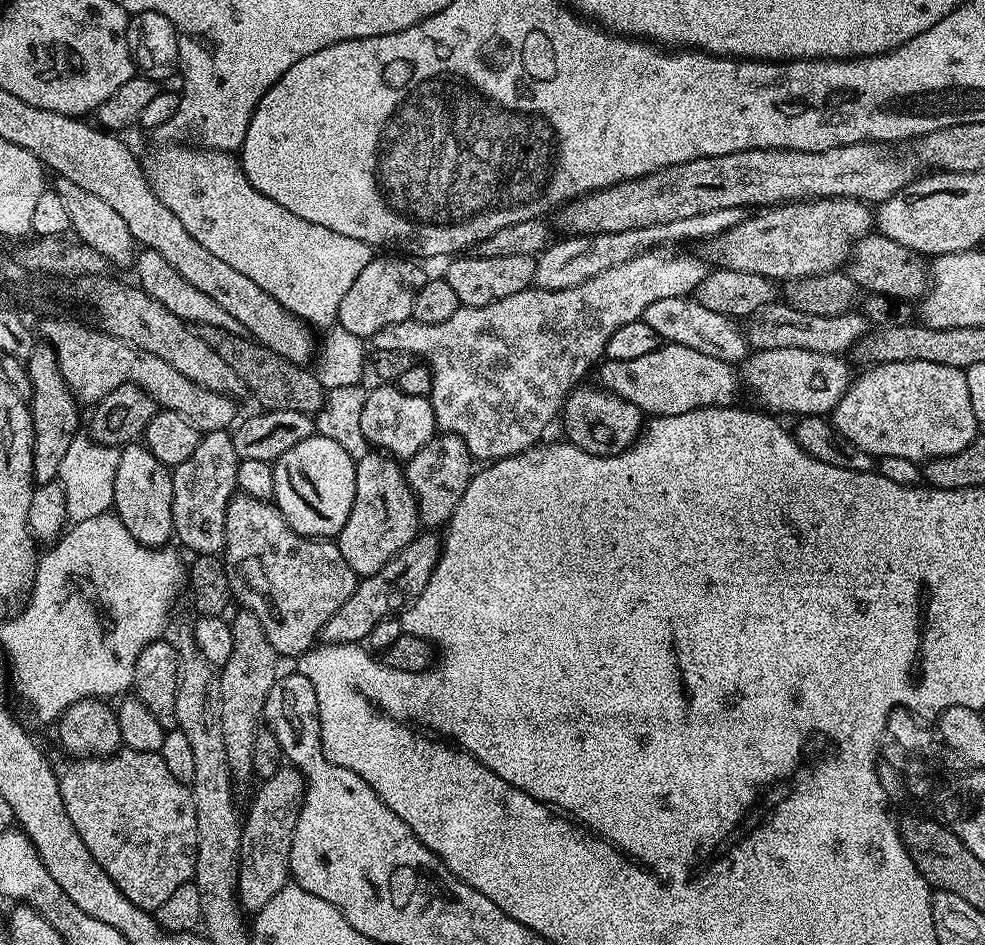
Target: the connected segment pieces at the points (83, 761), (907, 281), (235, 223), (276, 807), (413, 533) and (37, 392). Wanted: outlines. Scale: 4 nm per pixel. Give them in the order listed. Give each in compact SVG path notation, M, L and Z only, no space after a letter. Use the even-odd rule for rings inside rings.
M121 747L111 756L99 758L72 758L69 764L59 769L60 793L74 822L74 830L82 834L86 850L94 854L98 866L122 890L134 906L155 910L178 890L178 886L189 883L196 875L198 854L198 814L194 810L192 789L187 783L177 780L166 766L161 753L139 753L138 750Z
M879 234L866 235L852 245L846 271L857 289L868 294L889 296L896 302L915 301L924 295L930 284L930 268L925 257Z
M186 146L183 148L185 149L174 154L158 155L156 161L152 164L152 172L150 168L150 183L152 189L156 192L156 197L172 211L174 218L178 218L178 222L182 222L182 226L186 226L189 234L197 242L202 242L202 246L206 246L206 250L210 250L210 254L222 258L222 262L235 264L244 272L248 273L248 277L250 277L255 285L264 288L266 294L270 294L270 298L274 298L285 310L290 314L294 314L297 318L304 321L305 324L316 330L319 330L319 328L321 330L327 330L335 325L338 306L342 302L346 290L350 290L350 286L354 286L354 278L358 278L358 274L362 274L362 270L366 270L366 266L374 258L373 245L367 244L366 242L358 242L358 238L346 238L346 234L334 234L334 230L326 230L326 226L318 226L314 222L306 222L306 218L298 218L298 214L290 214L290 210L278 206L278 202L266 198L266 194L262 194L258 190L254 190L254 186L250 186L250 182L242 170L239 159L233 153L217 152L199 146ZM259 260L276 260L276 288L272 285L270 277L261 276L256 270L252 269L252 264L258 263Z
M282 766L274 778L259 785L256 797L243 817L240 830L240 873L236 895L245 913L258 913L274 894L290 883L290 850L298 814L304 805L304 774L298 768Z
M369 450L364 457L357 459L354 506L350 510L350 518L346 518L346 526L342 526L338 537L342 558L346 558L350 570L354 570L360 578L379 576L386 564L411 545L421 528L420 515L416 513L416 496L408 484L405 469L393 457L379 450Z
M40 342L32 349L26 361L28 367L28 384L32 387L30 396L30 411L32 413L32 429L36 435L34 454L34 470L32 471L36 484L45 484L55 480L59 474L62 458L66 456L71 440L81 431L80 408L67 382L62 378L60 367L56 361L56 352L46 342Z

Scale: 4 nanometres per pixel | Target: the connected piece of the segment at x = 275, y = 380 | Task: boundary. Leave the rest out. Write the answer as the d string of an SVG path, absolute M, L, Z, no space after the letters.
M199 325L200 337L219 354L226 366L238 374L244 384L247 395L253 396L260 403L261 409L273 412L274 410L294 410L298 414L312 416L324 405L326 389L320 384L315 371L307 367L292 364L286 358L271 352L266 346L256 343L255 340L244 334L237 334L230 330L222 330L222 326Z

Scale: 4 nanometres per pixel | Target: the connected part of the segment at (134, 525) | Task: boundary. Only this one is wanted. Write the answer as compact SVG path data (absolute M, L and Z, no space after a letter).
M143 443L125 444L119 449L118 472L114 479L115 515L147 548L159 548L173 539L172 474L169 465L158 462Z

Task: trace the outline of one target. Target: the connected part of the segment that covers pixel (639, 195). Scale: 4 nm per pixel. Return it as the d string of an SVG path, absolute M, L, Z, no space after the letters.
M876 142L847 144L821 152L790 152L782 148L747 148L745 152L722 154L710 158L694 158L688 162L666 166L642 178L624 180L597 192L587 192L569 200L555 213L560 223L561 233L594 235L598 232L622 232L638 227L648 227L654 223L672 222L678 218L689 218L707 211L721 210L726 207L775 206L785 202L795 202L809 198L835 198L847 196L850 200L862 200L869 206L878 206L898 190L911 184L914 179L912 168L904 160L891 160L886 153L880 152L881 145Z

